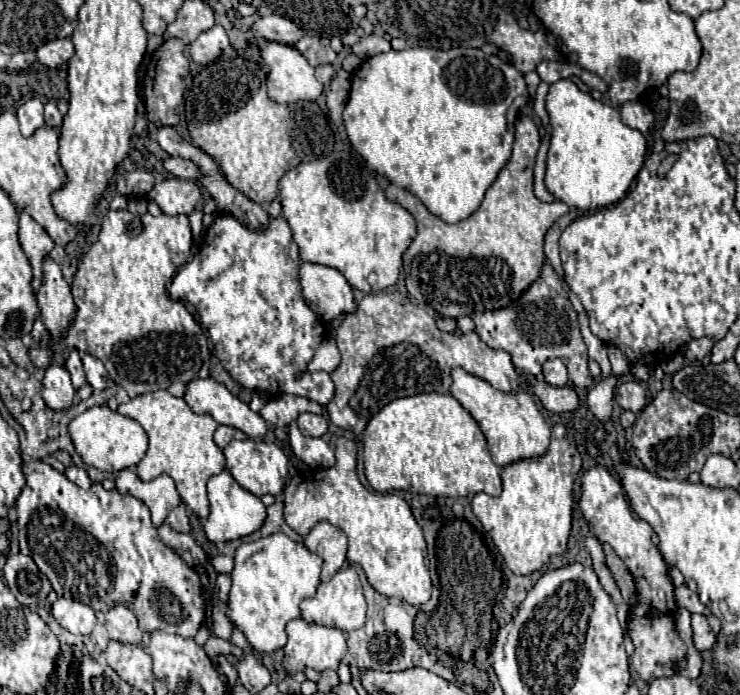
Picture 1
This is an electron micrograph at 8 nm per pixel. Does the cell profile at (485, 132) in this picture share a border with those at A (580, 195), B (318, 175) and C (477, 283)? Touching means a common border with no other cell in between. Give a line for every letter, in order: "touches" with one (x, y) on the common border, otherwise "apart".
A: apart
B: touches (366, 163)
C: touches (483, 196)

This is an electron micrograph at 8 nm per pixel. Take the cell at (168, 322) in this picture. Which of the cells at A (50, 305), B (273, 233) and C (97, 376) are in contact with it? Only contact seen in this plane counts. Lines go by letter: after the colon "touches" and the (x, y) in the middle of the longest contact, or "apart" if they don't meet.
A: touches (74, 313)
B: touches (172, 279)
C: touches (100, 360)

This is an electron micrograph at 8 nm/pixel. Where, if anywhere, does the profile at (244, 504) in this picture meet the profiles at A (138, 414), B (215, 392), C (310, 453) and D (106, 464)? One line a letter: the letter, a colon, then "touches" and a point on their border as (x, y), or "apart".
A: touches (207, 494)
B: apart
C: apart
D: apart

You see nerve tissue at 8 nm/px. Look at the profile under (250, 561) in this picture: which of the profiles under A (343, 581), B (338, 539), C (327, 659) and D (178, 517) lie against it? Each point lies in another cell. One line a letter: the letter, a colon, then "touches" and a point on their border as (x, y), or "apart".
A: touches (307, 597)
B: touches (317, 555)
C: touches (286, 631)
D: apart

